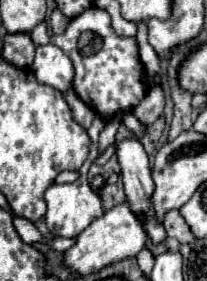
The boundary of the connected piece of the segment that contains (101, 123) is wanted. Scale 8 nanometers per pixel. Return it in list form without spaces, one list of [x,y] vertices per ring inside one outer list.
[[[96,115],[90,128],[87,132],[91,140],[90,152],[87,160],[80,168],[80,178],[72,184],[52,184],[46,192],[44,192],[44,200],[46,200],[46,226],[50,230],[52,236],[60,236],[60,238],[74,238],[78,236],[92,220],[100,218],[104,214],[104,204],[102,204],[102,198],[98,192],[92,190],[92,186],[88,184],[86,180],[86,174],[88,174],[89,168],[93,164],[95,158],[98,155],[98,138],[100,132],[104,129],[107,121],[101,116]]]

